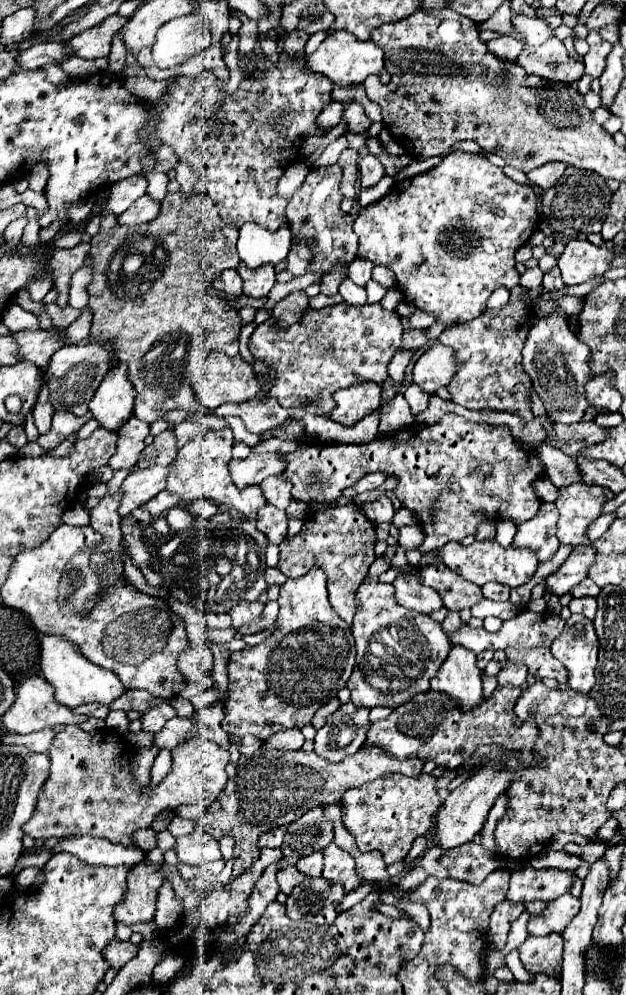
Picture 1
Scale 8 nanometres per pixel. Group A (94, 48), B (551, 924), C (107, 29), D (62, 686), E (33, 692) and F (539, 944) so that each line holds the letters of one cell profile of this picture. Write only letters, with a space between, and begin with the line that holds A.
A C
B
D
E
F

